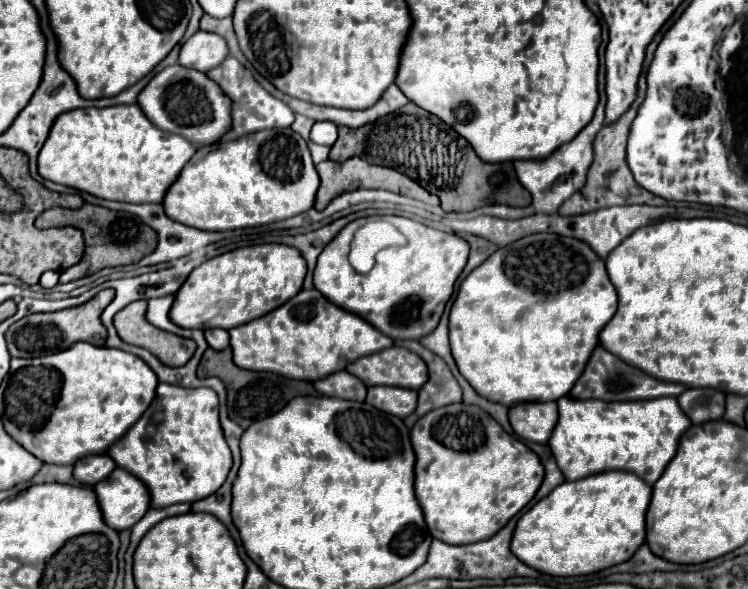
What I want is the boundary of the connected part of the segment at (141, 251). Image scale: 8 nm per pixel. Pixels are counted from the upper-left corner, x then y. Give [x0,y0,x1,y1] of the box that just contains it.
[36,203,158,283]

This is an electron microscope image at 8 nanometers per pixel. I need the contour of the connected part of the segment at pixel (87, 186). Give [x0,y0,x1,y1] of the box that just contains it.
[38,103,196,203]

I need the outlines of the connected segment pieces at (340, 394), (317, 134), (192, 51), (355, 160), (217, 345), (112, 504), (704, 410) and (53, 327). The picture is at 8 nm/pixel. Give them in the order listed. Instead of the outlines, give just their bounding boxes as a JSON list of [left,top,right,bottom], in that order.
[[314,371,366,401],[310,121,338,147],[180,31,228,71],[316,157,438,211],[204,329,230,351],[94,469,150,531],[678,389,726,423],[6,289,114,357]]

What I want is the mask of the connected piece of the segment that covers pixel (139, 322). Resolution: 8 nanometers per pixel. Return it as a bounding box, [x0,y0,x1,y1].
[114,299,196,367]

